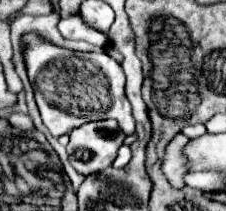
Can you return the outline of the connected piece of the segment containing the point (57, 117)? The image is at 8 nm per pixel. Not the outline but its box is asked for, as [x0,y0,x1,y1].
[22,33,136,137]

